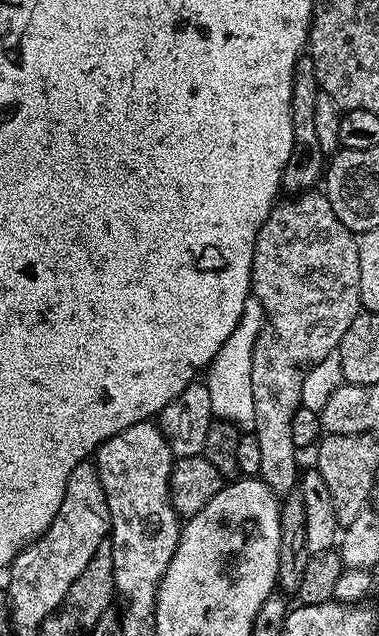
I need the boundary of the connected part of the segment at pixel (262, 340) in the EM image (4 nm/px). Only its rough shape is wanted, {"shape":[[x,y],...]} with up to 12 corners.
{"shape":[[323,191],[256,235],[259,479],[298,484],[303,380],[362,311],[357,237]]}

